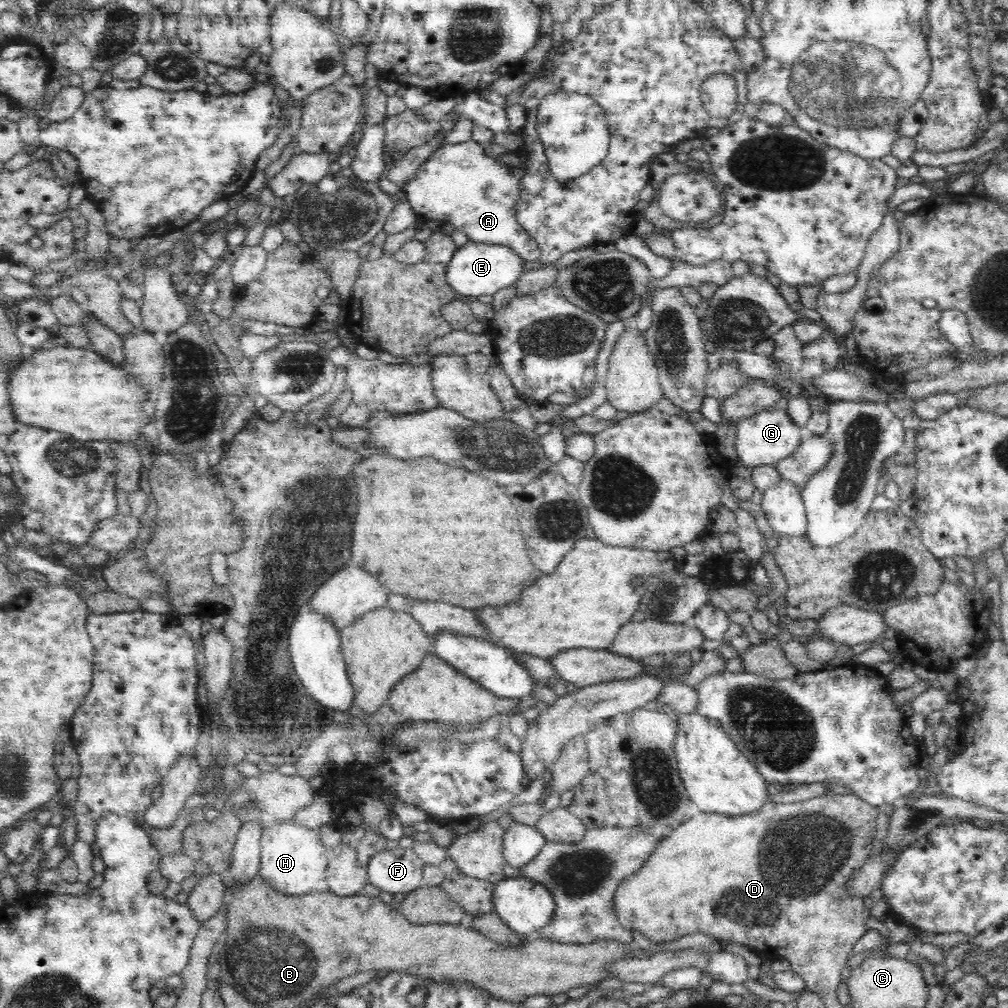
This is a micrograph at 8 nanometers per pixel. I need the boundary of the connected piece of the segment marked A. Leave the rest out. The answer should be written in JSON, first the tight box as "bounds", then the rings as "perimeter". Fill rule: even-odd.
{"bounds":[401,139,541,261],"perimeter":[[[470,139],[457,144],[449,143],[436,149],[436,152],[433,152],[416,172],[413,172],[408,182],[403,184],[401,191],[404,192],[408,203],[423,224],[428,221],[440,221],[442,228],[450,232],[455,230],[464,232],[470,241],[509,246],[522,261],[536,261],[541,255],[538,244],[516,221],[516,202],[520,200],[520,194],[522,194],[521,178],[518,179],[512,175],[510,168],[512,166],[499,162],[497,157],[486,155],[484,144],[475,140]]]}

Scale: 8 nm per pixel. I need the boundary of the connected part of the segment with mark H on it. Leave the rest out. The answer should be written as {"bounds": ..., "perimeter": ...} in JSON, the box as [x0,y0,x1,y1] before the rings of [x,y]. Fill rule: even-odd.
{"bounds":[258,821,330,895],"perimeter":[[[285,821],[263,829],[261,836],[261,860],[258,875],[266,883],[276,884],[280,893],[303,895],[312,890],[328,890],[326,873],[330,850],[320,839],[318,829],[310,829]]]}

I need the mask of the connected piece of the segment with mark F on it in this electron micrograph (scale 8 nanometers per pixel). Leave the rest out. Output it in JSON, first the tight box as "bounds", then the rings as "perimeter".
{"bounds":[367,846,425,894],"perimeter":[[[400,846],[384,849],[370,858],[367,864],[367,882],[380,890],[408,894],[423,885],[425,864],[412,849]]]}

